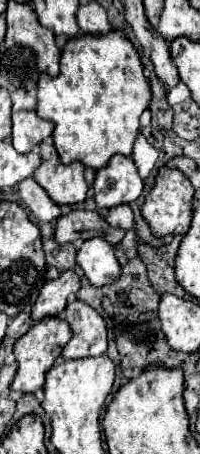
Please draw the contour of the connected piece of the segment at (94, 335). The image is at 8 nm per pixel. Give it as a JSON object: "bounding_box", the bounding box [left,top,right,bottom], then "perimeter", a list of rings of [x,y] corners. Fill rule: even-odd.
{"bounding_box":[61,299,107,357],"perimeter":[[[75,299],[65,309],[65,321],[71,325],[73,337],[65,345],[61,357],[99,357],[107,351],[107,327],[103,317],[87,303]]]}

